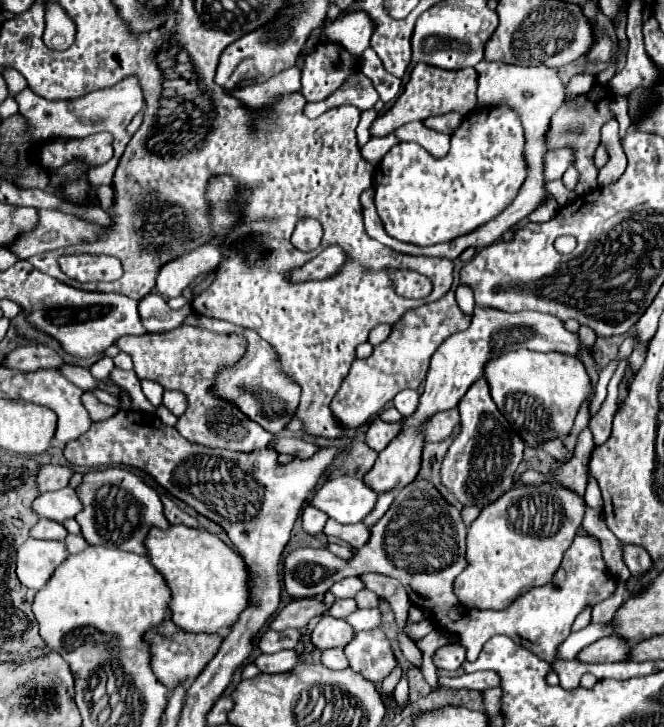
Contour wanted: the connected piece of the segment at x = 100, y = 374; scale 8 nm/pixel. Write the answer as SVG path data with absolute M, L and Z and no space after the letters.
M103 357L91 366L90 372L95 378L100 379L100 382L106 383L106 385L112 385L107 377L113 368L113 360L109 357Z

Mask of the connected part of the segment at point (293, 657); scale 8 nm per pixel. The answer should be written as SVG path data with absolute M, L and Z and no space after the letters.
M278 651L274 655L260 655L254 663L262 673L288 673L300 663L300 655L296 651Z

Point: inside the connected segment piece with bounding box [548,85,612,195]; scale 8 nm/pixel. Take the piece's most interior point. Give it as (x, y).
(591, 112)

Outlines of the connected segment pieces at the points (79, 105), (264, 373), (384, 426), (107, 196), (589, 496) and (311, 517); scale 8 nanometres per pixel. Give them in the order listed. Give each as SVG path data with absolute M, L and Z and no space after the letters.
M130 75L122 81L118 81L114 87L104 87L98 91L92 91L88 95L82 95L78 99L64 99L64 101L50 101L44 99L40 95L36 95L34 91L30 91L30 87L26 87L26 91L20 91L16 95L16 101L20 105L20 113L28 119L29 127L32 129L32 137L36 141L44 141L50 137L86 137L92 133L100 133L100 131L108 131L114 135L114 157L120 159L124 153L126 143L130 141L130 133L126 131L126 127L130 125L130 121L134 119L134 115L138 111L144 109L144 93L142 87L138 83L138 77Z
M200 315L200 325L214 333L234 331L234 333L244 335L248 341L248 351L246 351L244 359L238 361L234 367L228 367L226 371L218 373L218 379L214 383L214 393L222 395L222 399L236 403L252 421L262 425L272 435L282 433L286 429L286 425L294 419L294 417L290 417L290 405L292 405L292 413L294 413L300 403L300 391L298 391L298 385L282 371L282 367L278 363L278 353L256 331L234 327L232 323L202 317L202 315Z
M376 419L370 423L366 431L366 443L374 451L382 451L400 433L400 429L402 429L400 423L386 423L382 419Z
M100 186L98 188L98 197L101 202L101 208L108 211L114 204L114 191L111 186Z
M589 474L584 499L586 504L593 509L601 510L603 508L601 491L596 479L591 474Z
M312 505L304 507L304 511L302 511L302 525L304 525L306 533L310 533L310 535L322 533L322 527L326 525L326 521L328 521L328 515L324 511L318 511Z

